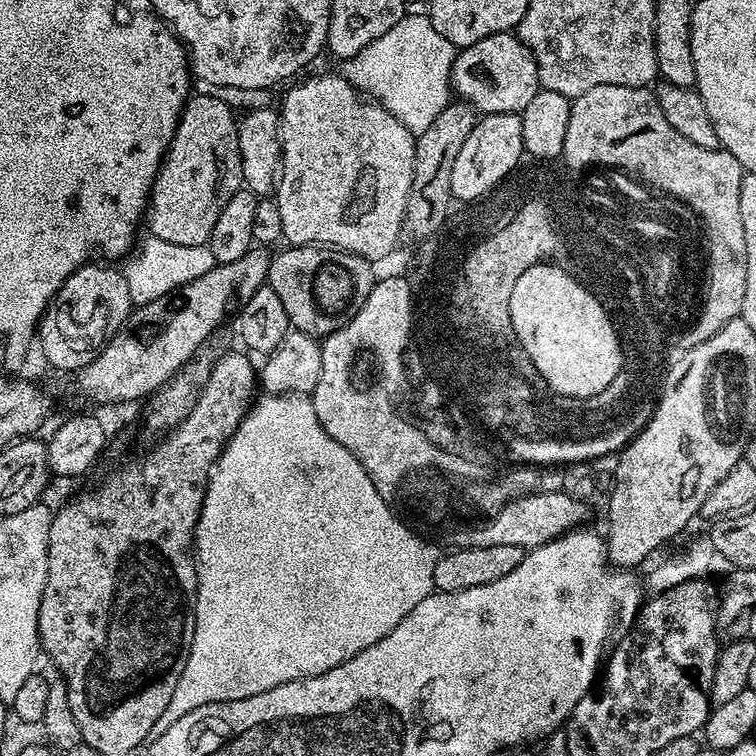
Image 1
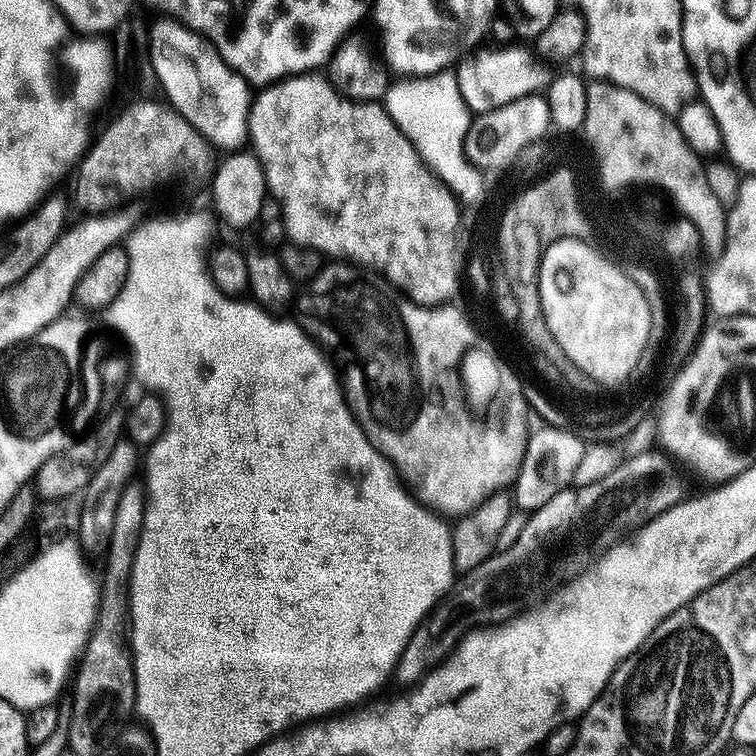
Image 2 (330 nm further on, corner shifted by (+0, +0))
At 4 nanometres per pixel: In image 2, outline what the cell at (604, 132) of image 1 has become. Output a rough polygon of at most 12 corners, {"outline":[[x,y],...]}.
{"outline":[[592,80],[589,136],[608,184],[656,180],[720,255],[726,206],[675,119]]}

